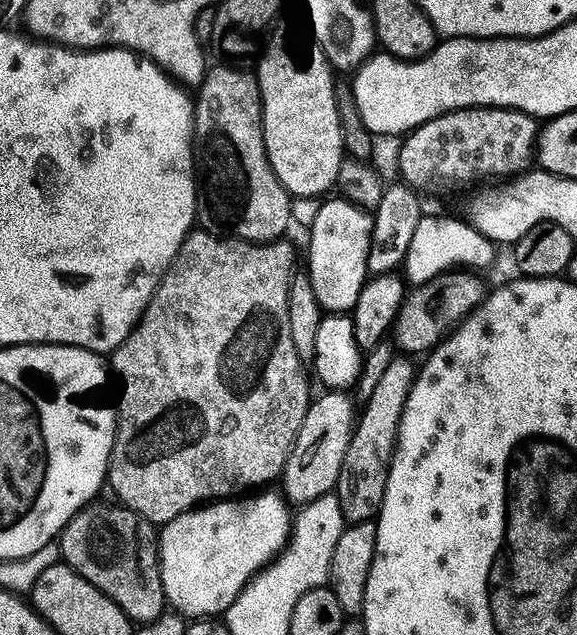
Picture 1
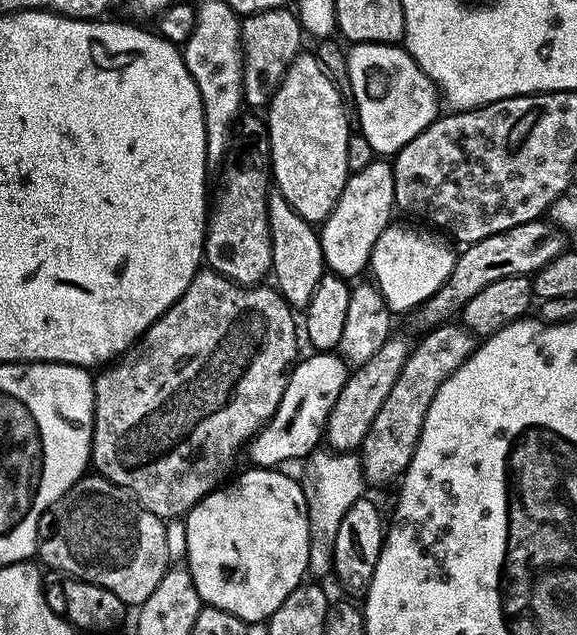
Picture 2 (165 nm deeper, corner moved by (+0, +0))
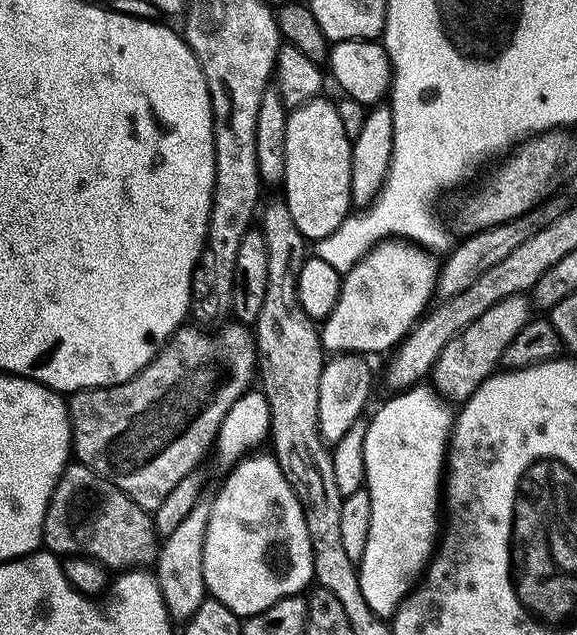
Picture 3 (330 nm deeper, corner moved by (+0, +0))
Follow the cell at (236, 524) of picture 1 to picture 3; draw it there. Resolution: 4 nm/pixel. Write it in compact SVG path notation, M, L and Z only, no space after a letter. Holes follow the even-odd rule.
M249 454L227 473L220 493L212 500L210 522L206 526L206 546L202 558L207 595L222 602L235 616L256 616L287 596L301 595L313 583L312 549L306 518L294 490L286 482L276 457Z

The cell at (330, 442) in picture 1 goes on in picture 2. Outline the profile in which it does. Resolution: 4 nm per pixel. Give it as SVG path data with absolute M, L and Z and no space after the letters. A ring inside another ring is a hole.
M389 335L386 343L378 350L378 354L374 354L370 362L359 365L342 386L338 394L338 402L334 402L332 413L328 415L326 429L326 444L328 440L329 446L332 447L329 449L333 453L359 449L360 443L364 441L370 430L370 422L374 422L378 410L382 410L382 402L386 400L386 394L390 394L390 389L394 386L394 378L398 378L410 351L410 344L396 335Z

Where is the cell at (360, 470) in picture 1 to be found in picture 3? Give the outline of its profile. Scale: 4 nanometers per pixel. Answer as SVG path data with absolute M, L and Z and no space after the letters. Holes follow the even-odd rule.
M524 294L502 298L502 302L490 306L490 310L482 314L482 318L470 322L466 330L462 330L453 340L446 342L442 354L438 354L436 365L431 370L431 387L453 405L463 404L472 397L474 390L478 390L478 386L482 386L482 382L486 382L488 376L500 368L500 359L506 346L514 342L518 330L522 330L522 326L526 326L533 316L533 305Z

